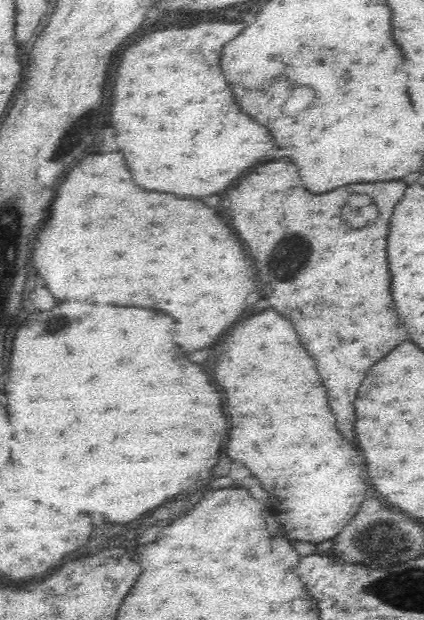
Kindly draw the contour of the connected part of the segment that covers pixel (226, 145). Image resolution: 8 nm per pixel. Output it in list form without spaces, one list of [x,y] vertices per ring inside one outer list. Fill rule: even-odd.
[[[209,22],[193,28],[169,28],[145,36],[139,44],[125,50],[115,84],[113,108],[109,124],[115,130],[117,148],[125,158],[135,184],[151,192],[171,192],[181,198],[205,198],[225,190],[243,172],[257,166],[257,162],[273,148],[269,130],[243,116],[233,102],[227,82],[219,68],[221,48],[241,32],[245,24]]]

